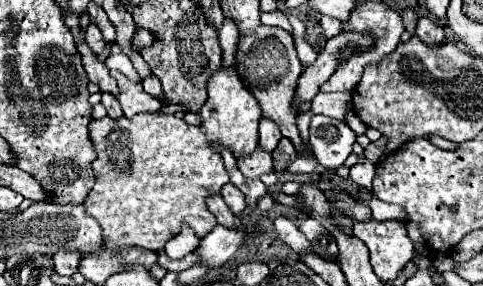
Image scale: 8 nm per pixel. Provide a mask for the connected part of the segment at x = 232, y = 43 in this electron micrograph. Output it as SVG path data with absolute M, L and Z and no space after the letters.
M231 18L223 20L223 28L219 30L219 42L223 48L223 64L227 64L227 68L233 68L233 54L239 42L239 28Z

